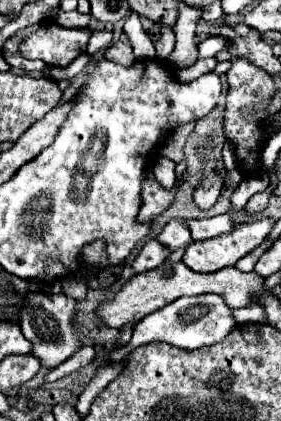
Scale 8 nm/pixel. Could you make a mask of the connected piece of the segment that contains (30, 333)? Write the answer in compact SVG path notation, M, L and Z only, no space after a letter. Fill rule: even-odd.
M31 294L31 296L27 296L27 304L23 306L23 312L21 312L21 330L23 330L23 336L33 344L31 354L35 358L39 358L41 366L53 370L61 362L69 360L81 348L81 338L79 338L81 332L77 326L71 326L75 316L77 316L77 310L75 310L73 298L67 298L63 294L57 294L57 296Z

